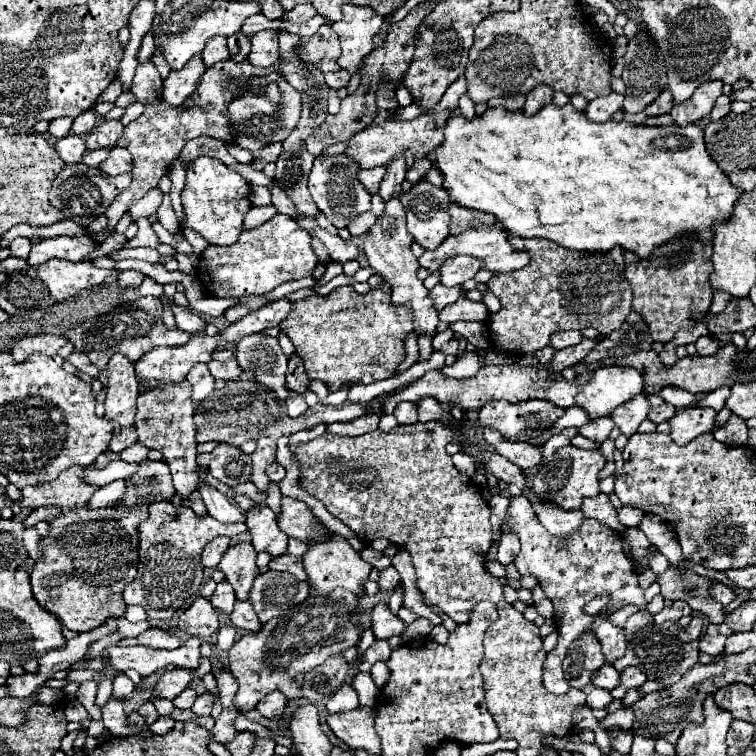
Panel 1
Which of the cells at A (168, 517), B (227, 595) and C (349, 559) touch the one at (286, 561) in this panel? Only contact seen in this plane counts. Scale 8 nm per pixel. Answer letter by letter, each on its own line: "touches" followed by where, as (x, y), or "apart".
A: apart
B: apart
C: touches (304, 568)

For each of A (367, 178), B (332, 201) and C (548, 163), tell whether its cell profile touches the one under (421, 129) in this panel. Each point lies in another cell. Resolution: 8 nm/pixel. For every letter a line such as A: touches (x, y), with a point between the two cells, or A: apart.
A: touches (373, 167)
B: touches (354, 159)
C: touches (442, 133)

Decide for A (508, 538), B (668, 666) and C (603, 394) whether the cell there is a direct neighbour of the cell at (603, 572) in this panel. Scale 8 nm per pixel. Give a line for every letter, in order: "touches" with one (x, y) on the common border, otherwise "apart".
A: touches (518, 541)
B: touches (626, 644)
C: apart

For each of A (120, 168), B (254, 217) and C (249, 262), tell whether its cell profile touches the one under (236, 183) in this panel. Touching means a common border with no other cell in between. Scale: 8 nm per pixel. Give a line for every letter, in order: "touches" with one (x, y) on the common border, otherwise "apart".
A: apart
B: touches (245, 217)
C: touches (230, 244)

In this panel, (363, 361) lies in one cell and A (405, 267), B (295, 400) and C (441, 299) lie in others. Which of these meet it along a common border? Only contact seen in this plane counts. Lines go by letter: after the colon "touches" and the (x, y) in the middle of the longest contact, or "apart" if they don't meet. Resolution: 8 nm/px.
A: touches (399, 306)
B: apart
C: apart

